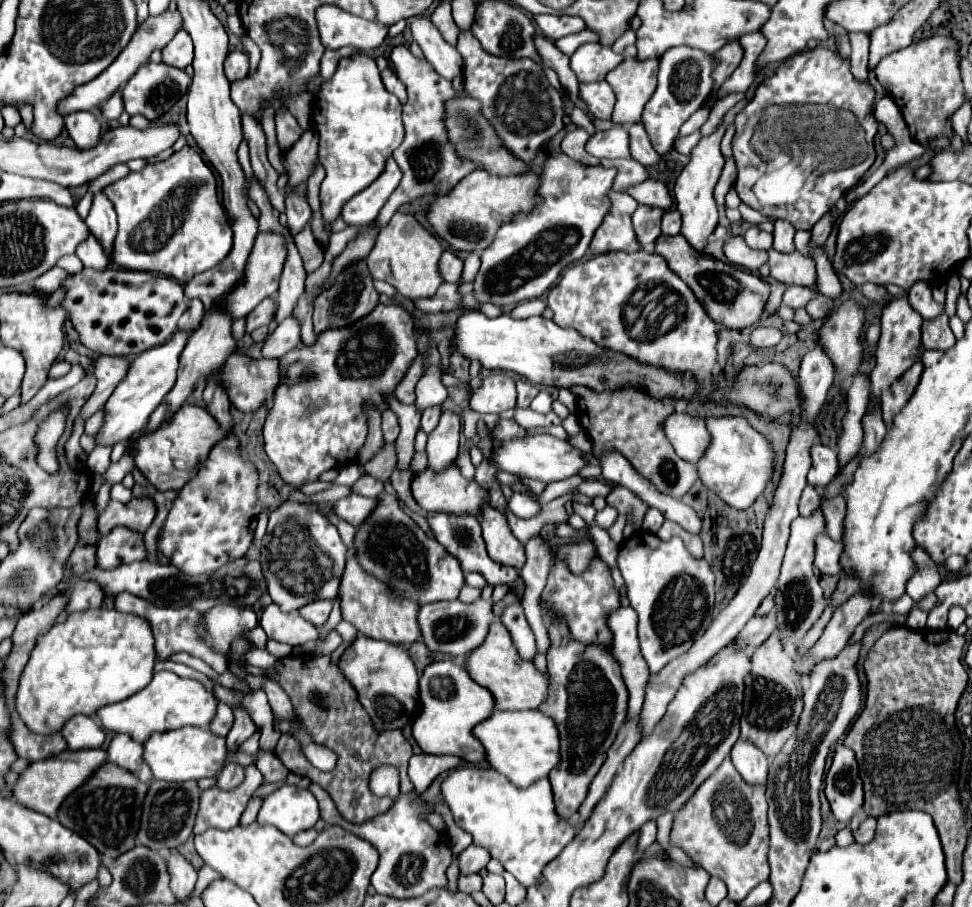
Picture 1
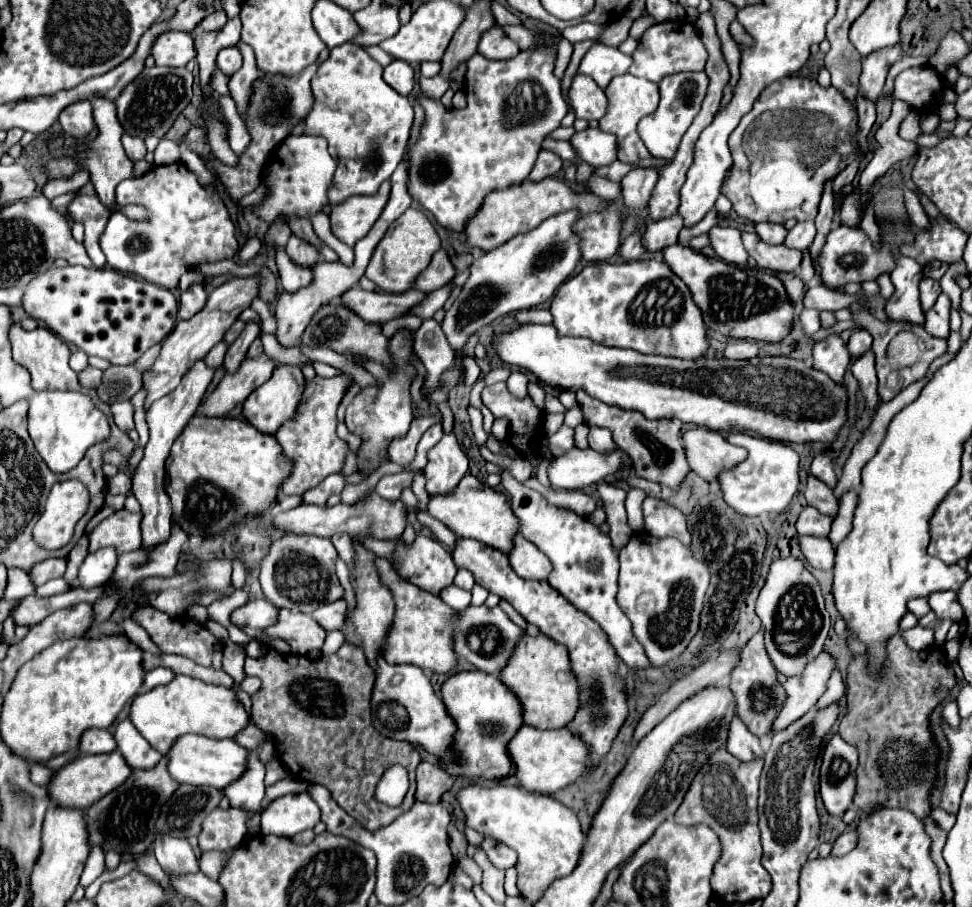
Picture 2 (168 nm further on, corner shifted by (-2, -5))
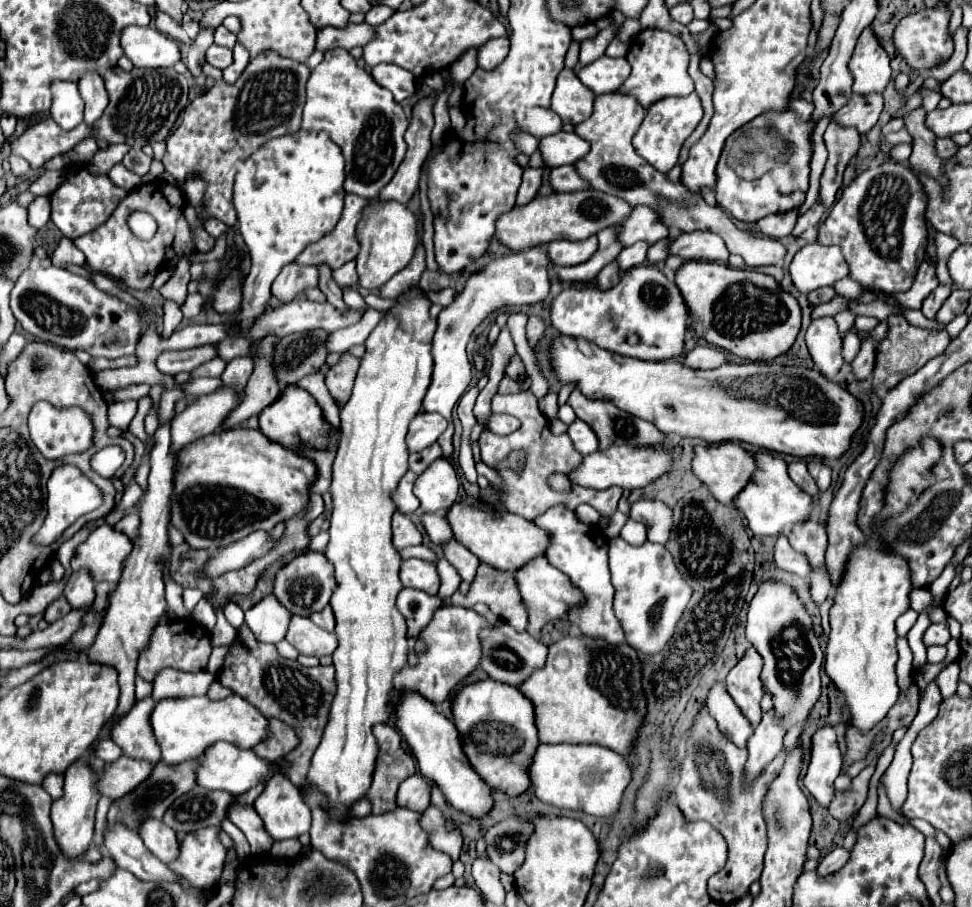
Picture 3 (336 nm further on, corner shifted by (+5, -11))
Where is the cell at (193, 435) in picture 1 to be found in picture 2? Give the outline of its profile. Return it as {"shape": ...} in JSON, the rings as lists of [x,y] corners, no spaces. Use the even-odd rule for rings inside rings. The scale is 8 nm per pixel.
{"shape":[[[192,416],[166,460],[164,490],[172,500],[176,522],[186,534],[216,536],[240,516],[266,510],[290,470],[290,462],[280,454],[274,436],[258,432],[244,420]]]}

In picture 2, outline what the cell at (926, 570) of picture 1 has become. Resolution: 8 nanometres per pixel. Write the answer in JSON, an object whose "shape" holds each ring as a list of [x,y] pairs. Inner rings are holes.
{"shape":[[[916,598],[916,600],[910,600],[910,602],[908,602],[908,610],[910,610],[914,616],[922,618],[924,614],[928,614],[928,612],[930,612],[928,598]]]}

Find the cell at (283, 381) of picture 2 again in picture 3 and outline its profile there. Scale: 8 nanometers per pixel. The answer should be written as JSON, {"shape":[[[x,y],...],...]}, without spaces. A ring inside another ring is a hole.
{"shape":[[[287,386],[281,398],[277,398],[271,406],[267,406],[259,414],[259,426],[267,438],[283,444],[293,452],[301,448],[325,450],[329,444],[339,444],[339,438],[341,438],[341,432],[329,424],[329,420],[323,416],[321,406],[315,402],[315,398],[297,386]]]}

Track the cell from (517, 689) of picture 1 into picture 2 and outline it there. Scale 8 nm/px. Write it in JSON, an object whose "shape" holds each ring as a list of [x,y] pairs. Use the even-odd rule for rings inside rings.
{"shape":[[[524,634],[520,638],[520,644],[516,644],[516,652],[512,652],[512,660],[508,660],[508,664],[500,670],[500,680],[522,702],[524,724],[530,724],[542,730],[562,728],[568,720],[572,720],[580,704],[576,678],[570,670],[566,648],[556,644],[544,634],[538,634],[538,636]]]}

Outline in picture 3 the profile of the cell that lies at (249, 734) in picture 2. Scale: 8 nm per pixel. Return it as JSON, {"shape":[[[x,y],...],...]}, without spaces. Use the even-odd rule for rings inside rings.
{"shape":[[[273,718],[269,722],[269,740],[255,746],[255,752],[261,758],[277,762],[277,760],[285,758],[289,754],[289,750],[295,750],[297,742],[299,742],[297,732],[289,724],[281,722],[279,718]]]}

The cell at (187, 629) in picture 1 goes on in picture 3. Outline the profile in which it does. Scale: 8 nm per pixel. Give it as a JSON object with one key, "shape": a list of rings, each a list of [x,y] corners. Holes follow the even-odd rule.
{"shape":[[[179,618],[179,620],[171,620],[169,624],[159,624],[153,632],[149,650],[145,650],[143,658],[137,664],[137,676],[141,676],[147,682],[153,682],[155,676],[163,668],[173,668],[173,670],[181,670],[181,672],[201,672],[201,670],[205,670],[209,654],[211,654],[209,642],[211,642],[209,630],[205,630],[203,626],[199,626],[193,620]]]}

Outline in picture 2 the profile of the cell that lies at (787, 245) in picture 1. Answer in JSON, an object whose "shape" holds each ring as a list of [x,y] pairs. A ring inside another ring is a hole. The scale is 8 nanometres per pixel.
{"shape":[[[798,222],[786,236],[784,240],[784,246],[786,248],[796,248],[796,250],[806,250],[812,240],[816,236],[816,228],[814,228],[814,222]]]}

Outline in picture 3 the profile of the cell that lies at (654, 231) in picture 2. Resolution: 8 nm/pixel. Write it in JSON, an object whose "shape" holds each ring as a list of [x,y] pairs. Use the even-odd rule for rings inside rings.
{"shape":[[[637,242],[635,246],[629,246],[625,250],[621,250],[621,254],[617,256],[617,264],[621,266],[621,274],[633,266],[641,266],[645,264],[645,256],[647,256],[647,248],[645,242]]]}

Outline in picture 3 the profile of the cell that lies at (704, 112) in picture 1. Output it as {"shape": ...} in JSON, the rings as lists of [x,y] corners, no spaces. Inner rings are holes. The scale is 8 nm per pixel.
{"shape":[[[557,166],[549,172],[549,184],[553,192],[575,192],[585,190],[589,184],[575,172],[573,166]]]}

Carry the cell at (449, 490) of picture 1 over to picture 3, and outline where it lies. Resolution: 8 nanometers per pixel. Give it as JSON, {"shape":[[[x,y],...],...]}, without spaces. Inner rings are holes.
{"shape":[[[457,502],[451,506],[447,520],[455,532],[455,540],[467,546],[481,562],[487,562],[505,572],[517,572],[521,566],[525,566],[525,562],[537,556],[545,556],[545,550],[551,542],[545,530],[517,514],[493,514],[491,510],[483,510],[481,506],[471,506],[467,502]]]}

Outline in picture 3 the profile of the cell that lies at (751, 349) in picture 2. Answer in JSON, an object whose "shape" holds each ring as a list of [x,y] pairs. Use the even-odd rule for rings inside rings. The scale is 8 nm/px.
{"shape":[[[695,346],[693,350],[689,350],[683,358],[685,366],[689,368],[719,368],[725,364],[725,354],[717,348],[711,348],[711,346]]]}

